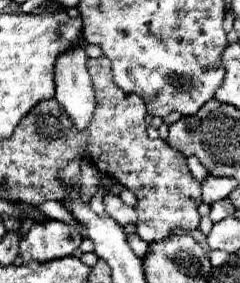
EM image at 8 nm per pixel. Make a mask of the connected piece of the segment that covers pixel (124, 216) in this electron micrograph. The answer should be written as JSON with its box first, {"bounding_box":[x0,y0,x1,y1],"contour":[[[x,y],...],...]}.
{"bounding_box":[103,176,137,226],"contour":[[[103,176],[103,186],[105,186],[105,196],[103,196],[103,202],[105,202],[105,210],[107,214],[119,222],[121,226],[125,224],[133,224],[137,222],[137,210],[133,206],[127,206],[125,202],[121,202],[121,198],[117,194],[111,194],[111,188],[113,188],[113,180]]]}

